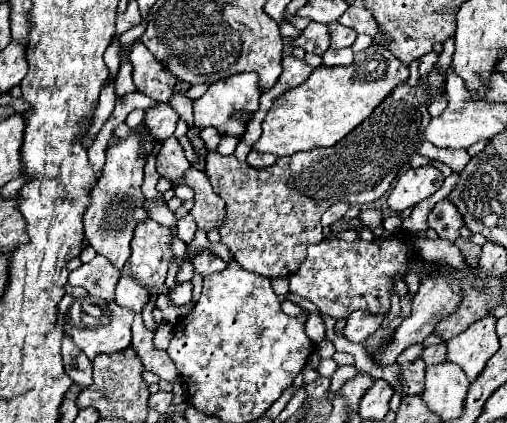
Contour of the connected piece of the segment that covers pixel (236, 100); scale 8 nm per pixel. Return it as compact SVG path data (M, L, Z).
M239 73L239 75L231 75L227 79L219 79L215 83L209 85L209 89L205 91L205 95L201 95L197 101L193 101L193 115L195 115L195 125L199 129L203 127L215 127L219 129L219 133L223 135L231 135L231 137L241 137L243 129L229 129L229 113L233 111L257 111L259 107L259 77L255 73Z

